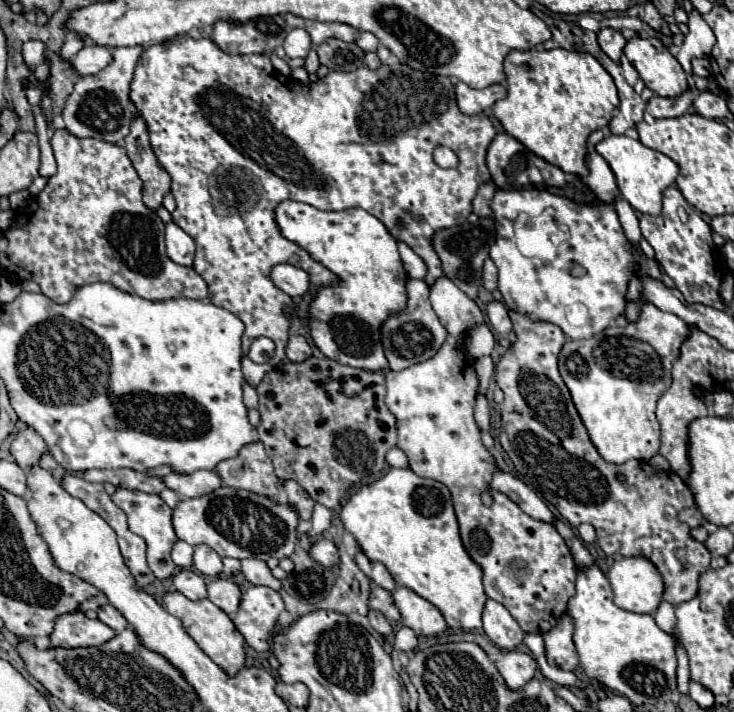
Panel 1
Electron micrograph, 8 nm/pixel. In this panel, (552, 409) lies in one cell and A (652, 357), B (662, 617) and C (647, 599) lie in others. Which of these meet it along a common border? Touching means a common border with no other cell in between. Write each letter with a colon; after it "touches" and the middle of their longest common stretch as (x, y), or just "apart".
A: touches (582, 419)
B: touches (669, 602)
C: touches (652, 564)

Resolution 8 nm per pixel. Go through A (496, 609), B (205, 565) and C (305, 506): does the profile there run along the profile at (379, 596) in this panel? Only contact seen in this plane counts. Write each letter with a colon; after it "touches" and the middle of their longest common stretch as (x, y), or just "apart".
A: apart
B: apart
C: apart

